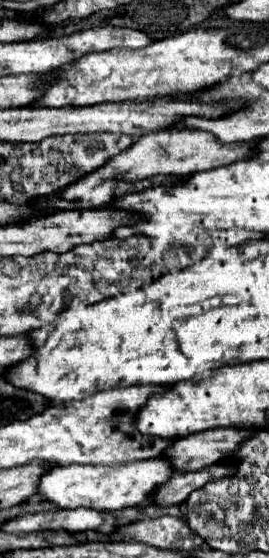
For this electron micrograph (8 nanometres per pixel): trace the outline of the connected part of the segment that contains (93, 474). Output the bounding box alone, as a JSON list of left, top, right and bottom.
[37,459,173,511]

